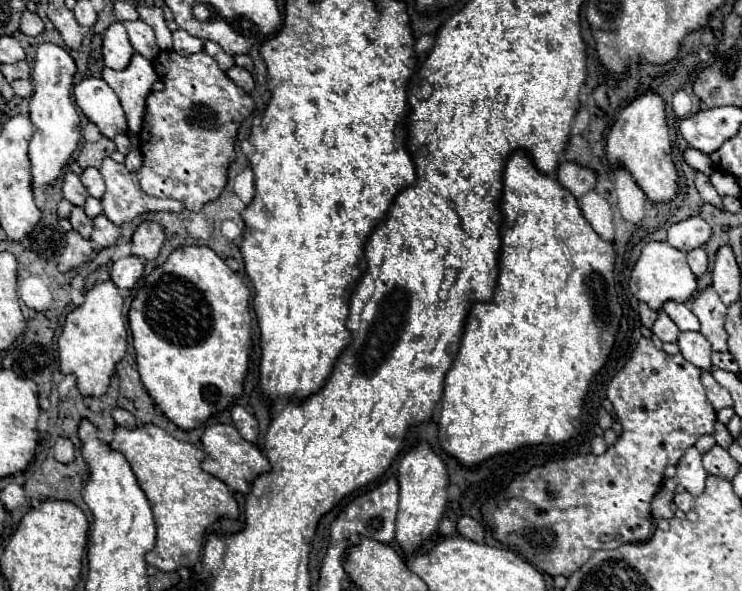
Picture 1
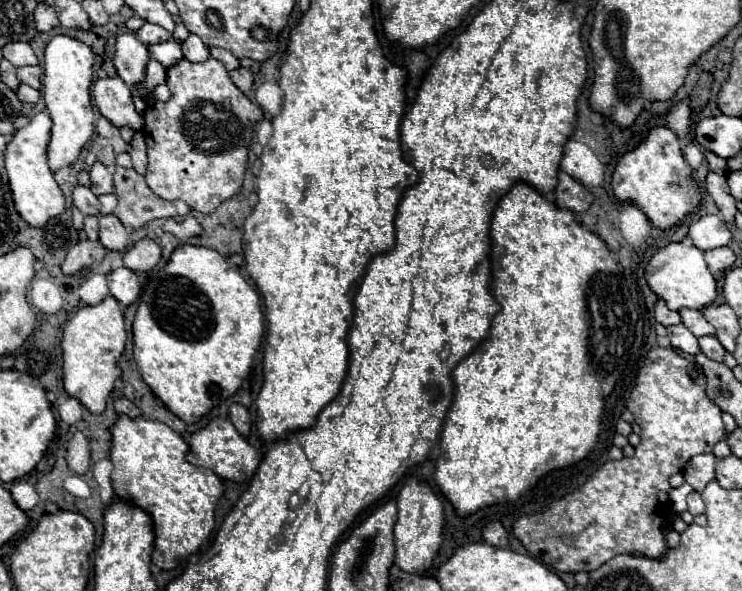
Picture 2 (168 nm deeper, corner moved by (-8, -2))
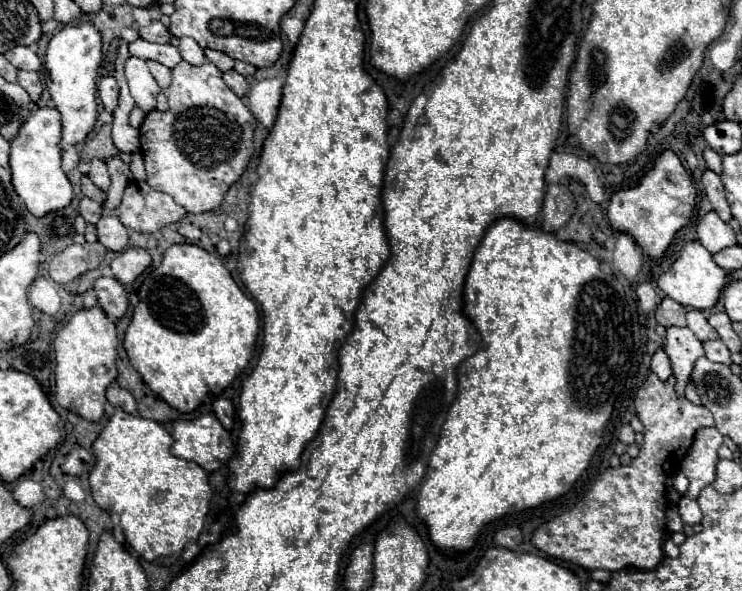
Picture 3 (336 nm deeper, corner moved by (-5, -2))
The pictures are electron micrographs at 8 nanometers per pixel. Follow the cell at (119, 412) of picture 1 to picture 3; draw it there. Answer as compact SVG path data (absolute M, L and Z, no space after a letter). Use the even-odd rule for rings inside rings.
M109 386L109 390L107 390L107 400L109 400L109 404L119 406L119 408L123 408L123 410L129 412L129 414L135 414L135 412L137 412L137 402L135 402L135 398L131 396L131 392L125 390L125 388Z

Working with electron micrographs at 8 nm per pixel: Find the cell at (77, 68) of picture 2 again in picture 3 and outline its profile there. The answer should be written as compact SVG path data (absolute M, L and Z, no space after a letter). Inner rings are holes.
M81 22L77 26L63 26L49 42L45 54L47 70L47 88L63 116L63 138L61 148L65 150L71 144L83 142L85 136L93 130L97 120L97 70L101 66L101 32L91 22Z

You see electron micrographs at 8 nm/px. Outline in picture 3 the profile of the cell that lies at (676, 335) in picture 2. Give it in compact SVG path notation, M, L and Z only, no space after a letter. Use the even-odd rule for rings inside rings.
M667 328L665 338L665 352L671 358L673 372L675 372L675 390L679 398L685 398L685 386L689 382L693 364L697 358L701 358L703 344L697 340L697 336L689 328Z

